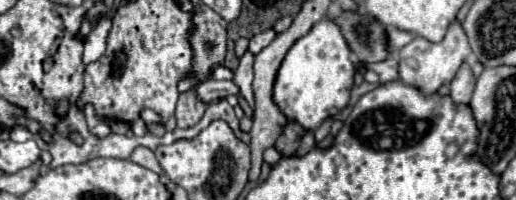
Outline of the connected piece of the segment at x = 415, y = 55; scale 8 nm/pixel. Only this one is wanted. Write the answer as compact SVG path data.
M453 20L453 24L449 26L445 38L437 44L417 36L415 42L409 42L407 46L403 46L397 56L399 56L399 78L405 84L417 86L421 90L425 90L425 94L433 94L439 90L441 84L451 82L453 74L459 70L461 62L471 54L469 42L467 42L467 34L463 30L463 26L459 24L459 20Z

